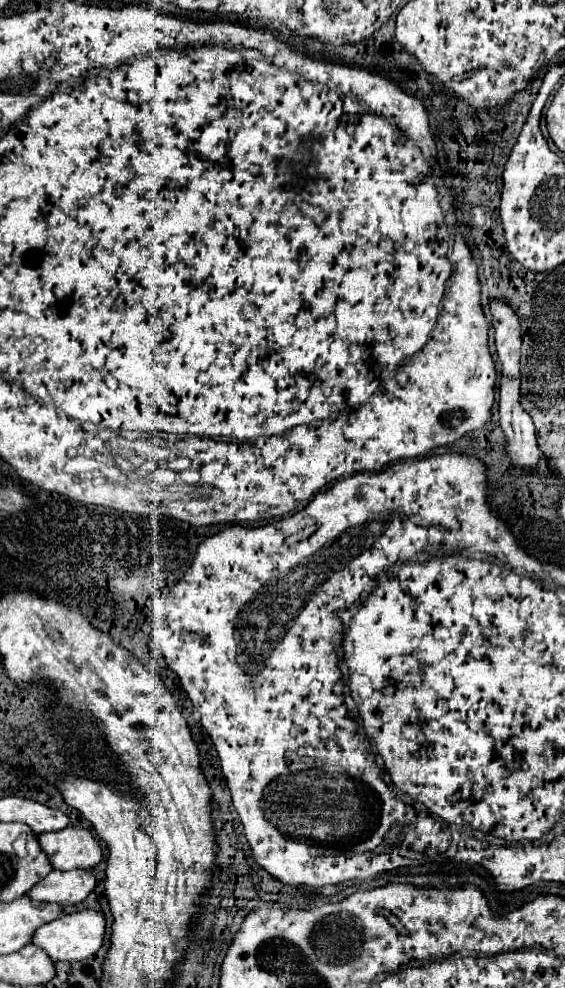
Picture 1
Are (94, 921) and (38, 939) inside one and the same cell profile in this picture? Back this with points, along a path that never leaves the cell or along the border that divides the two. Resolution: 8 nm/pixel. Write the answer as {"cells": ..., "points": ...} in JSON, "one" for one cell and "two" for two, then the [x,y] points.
{"cells":"one","points":[[66,932]]}

